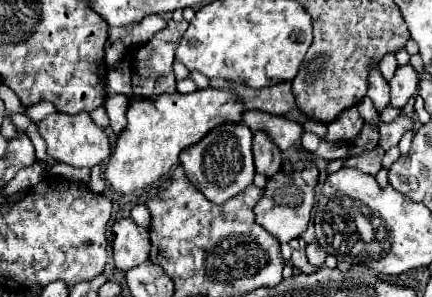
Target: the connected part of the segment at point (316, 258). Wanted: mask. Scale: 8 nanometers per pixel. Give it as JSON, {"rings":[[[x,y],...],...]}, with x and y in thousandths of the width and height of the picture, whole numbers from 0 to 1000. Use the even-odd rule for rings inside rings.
{"rings":[[[713,822],[708,828],[708,862],[713,862],[713,882],[722,896],[741,896],[750,882],[750,869],[755,869],[755,848],[736,822]]]}

